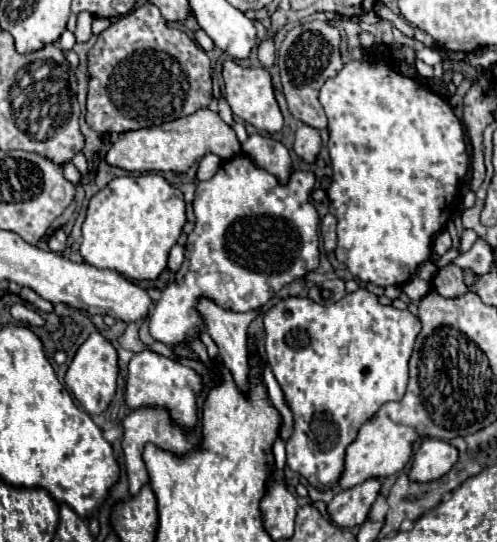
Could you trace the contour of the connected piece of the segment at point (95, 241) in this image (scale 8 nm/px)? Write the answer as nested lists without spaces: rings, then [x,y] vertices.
[[[158,174],[114,178],[88,206],[80,254],[86,264],[116,270],[132,280],[156,280],[168,264],[170,248],[186,224],[182,192]]]

